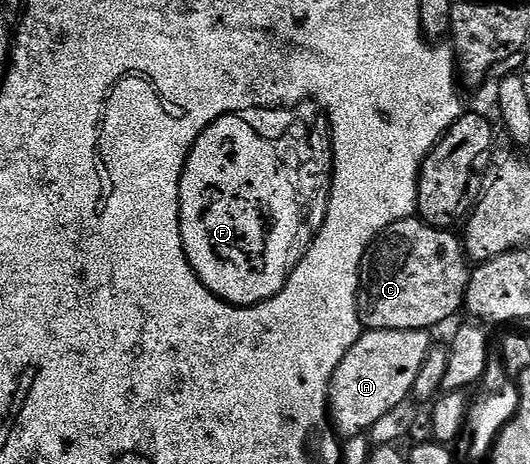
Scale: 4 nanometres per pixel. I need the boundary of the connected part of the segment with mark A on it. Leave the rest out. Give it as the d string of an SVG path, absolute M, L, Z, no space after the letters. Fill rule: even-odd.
M368 331L345 353L341 365L331 378L329 419L343 435L359 435L370 432L371 427L393 405L408 402L413 381L425 365L425 357L433 346L432 336L425 331Z

